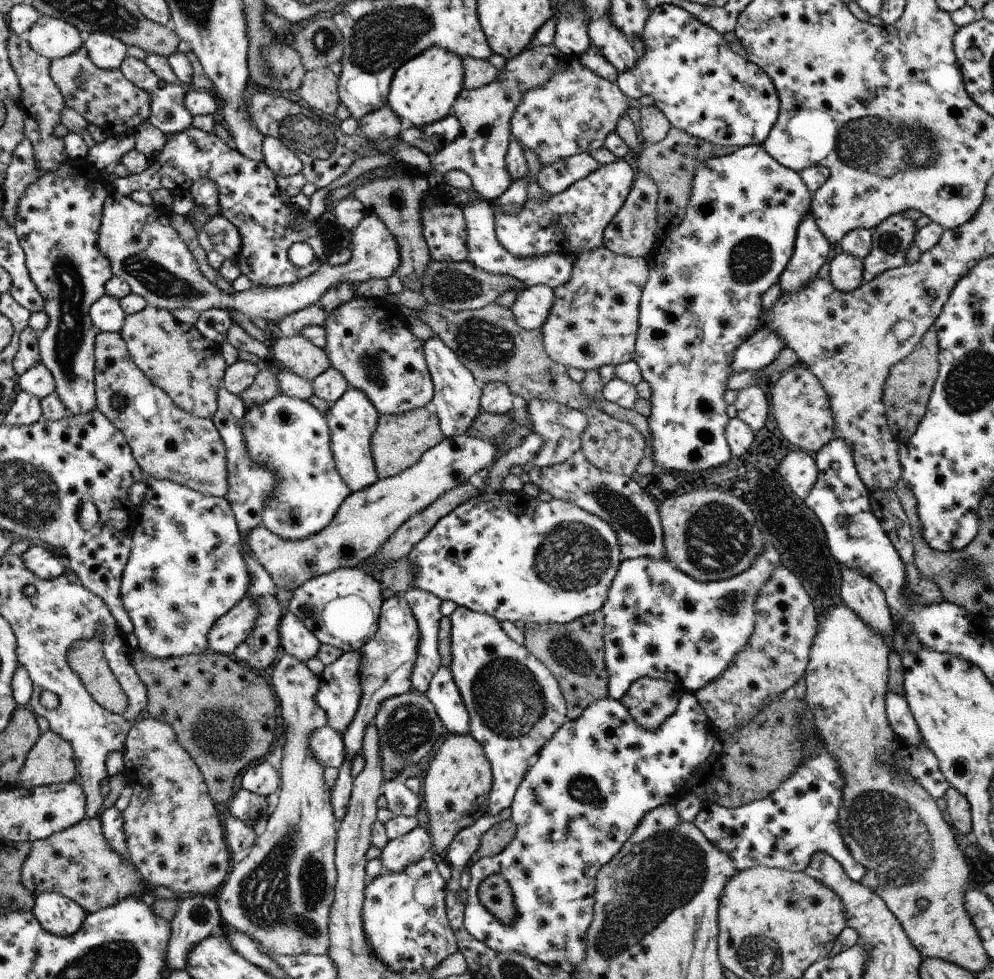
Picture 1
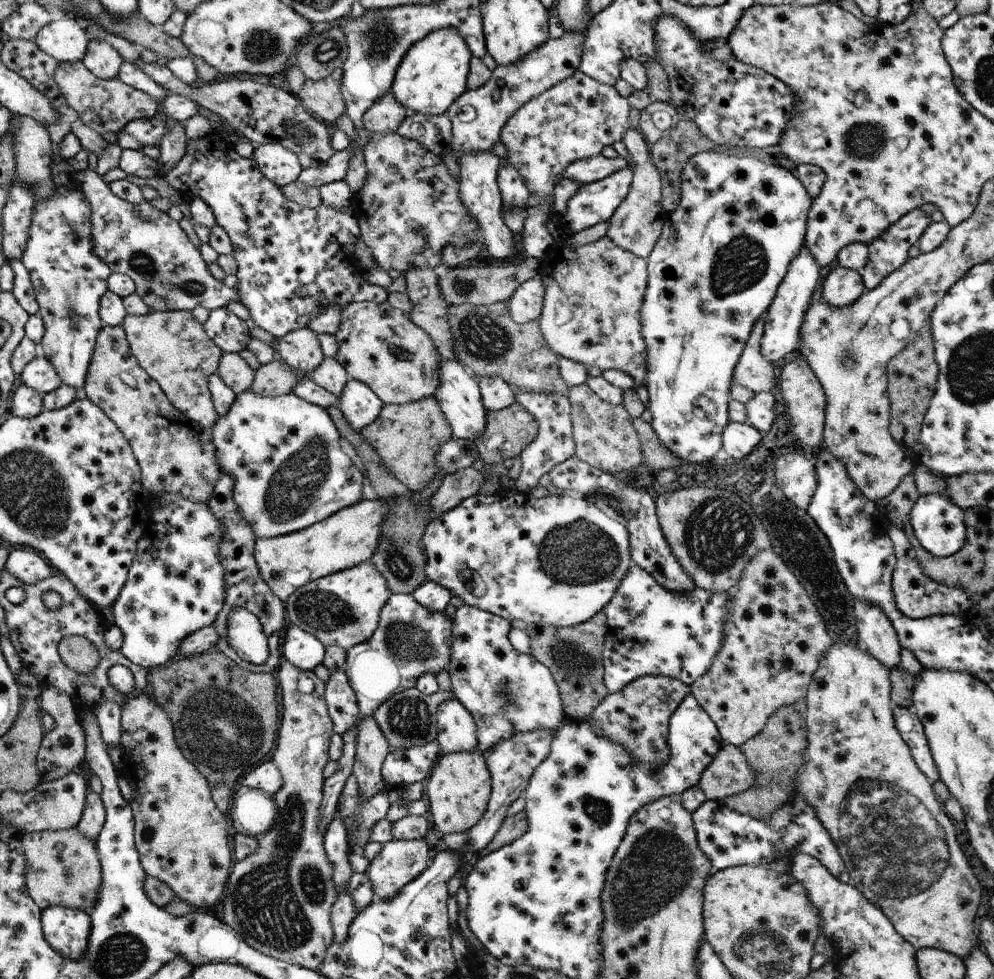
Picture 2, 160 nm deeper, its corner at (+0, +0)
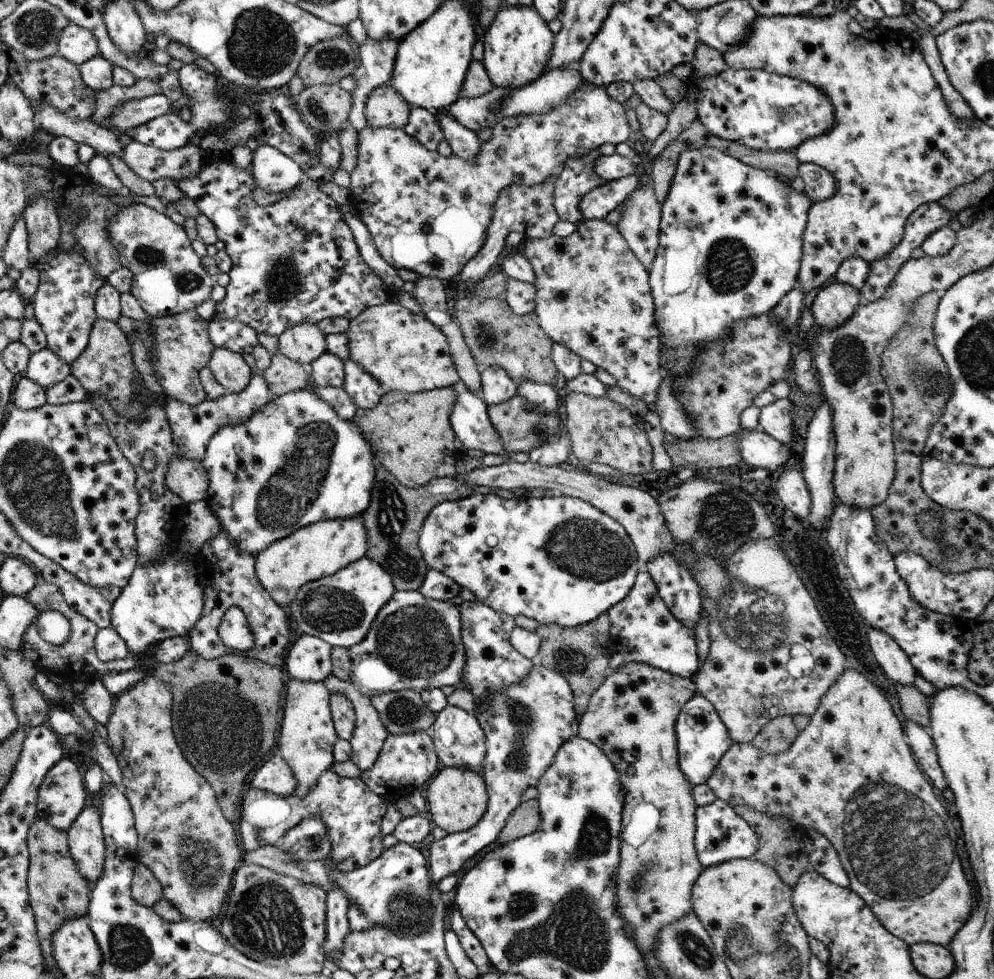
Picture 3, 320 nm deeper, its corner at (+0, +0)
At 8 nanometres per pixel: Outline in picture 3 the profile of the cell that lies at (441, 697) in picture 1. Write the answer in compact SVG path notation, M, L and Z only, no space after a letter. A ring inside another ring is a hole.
M447 705L436 715L436 722L427 730L435 745L436 754L444 767L464 766L482 774L482 766L487 757L487 738L479 719L473 714L456 705Z

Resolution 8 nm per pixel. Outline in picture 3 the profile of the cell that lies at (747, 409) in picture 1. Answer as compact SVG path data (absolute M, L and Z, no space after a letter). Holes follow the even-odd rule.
M788 398L777 399L776 402L760 408L759 428L780 443L792 442L794 438L792 408L793 403Z

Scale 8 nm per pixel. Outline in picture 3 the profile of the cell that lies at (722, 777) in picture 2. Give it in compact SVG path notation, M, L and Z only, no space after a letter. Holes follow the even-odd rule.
M846 670L824 694L819 708L810 716L808 726L798 733L796 741L782 754L776 756L764 753L754 748L751 743L733 743L724 756L720 758L719 766L716 766L706 782L708 788L714 792L717 799L732 806L745 805L756 808L768 816L784 816L790 820L792 826L802 826L807 830L816 830L824 834L826 839L834 846L840 863L849 877L849 888L858 894L864 903L869 906L872 913L880 920L880 924L896 938L906 942L908 946L917 943L932 943L946 948L954 936L958 934L968 916L972 914L974 904L974 892L968 878L964 874L959 856L957 855L958 834L954 830L954 824L950 820L944 806L934 794L934 788L924 774L919 770L912 750L908 746L904 729L900 720L894 714L890 702L887 700L884 690L869 681L866 676L856 670Z

